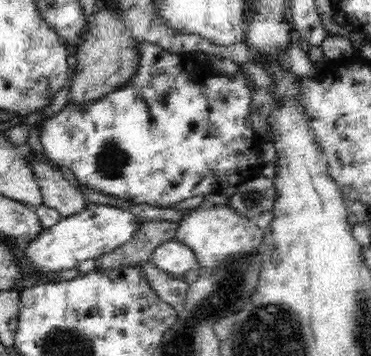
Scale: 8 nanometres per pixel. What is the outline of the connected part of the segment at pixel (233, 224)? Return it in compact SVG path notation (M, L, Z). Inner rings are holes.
M214 205L210 208L200 206L183 216L177 226L175 240L190 247L196 255L200 267L216 268L226 261L237 259L244 253L255 249L264 239L265 231L254 220L240 215L228 205Z

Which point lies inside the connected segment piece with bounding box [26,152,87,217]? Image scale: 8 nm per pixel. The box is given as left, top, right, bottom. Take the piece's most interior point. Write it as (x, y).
(58, 193)

